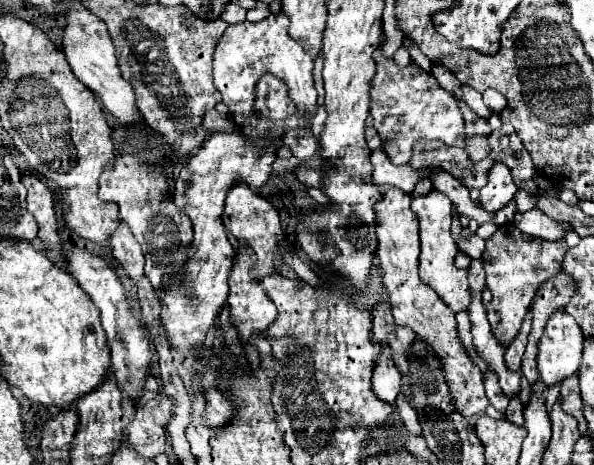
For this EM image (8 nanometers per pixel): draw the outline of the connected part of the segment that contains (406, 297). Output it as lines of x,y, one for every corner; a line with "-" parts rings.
392,187
384,193
384,199
376,203
376,235
378,235
378,251
376,257
384,271
384,285
390,295
390,309
394,321
402,327
410,327
416,337
436,353
442,361
444,379
450,389
450,399
456,409
470,419
476,409
486,409
488,399
484,395
482,371
476,371
472,359
466,355
462,341
458,339
454,313
446,307
446,303
418,277
418,255
420,255
420,239
418,239
418,221
410,211
410,195

